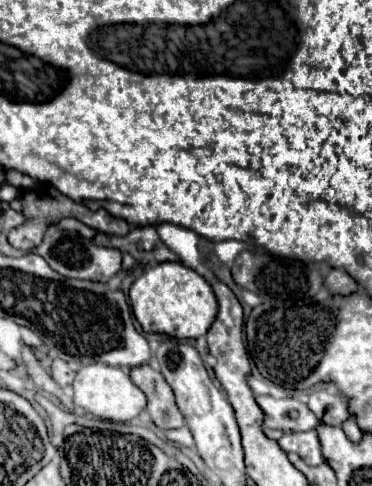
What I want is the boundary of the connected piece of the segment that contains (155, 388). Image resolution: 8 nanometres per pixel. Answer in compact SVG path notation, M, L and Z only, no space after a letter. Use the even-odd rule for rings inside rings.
M138 364L138 366L130 366L128 368L128 376L130 380L146 394L148 398L148 412L152 416L152 422L158 428L182 428L184 416L180 414L176 400L174 400L174 392L168 386L168 382L164 380L164 376L148 366L148 364Z

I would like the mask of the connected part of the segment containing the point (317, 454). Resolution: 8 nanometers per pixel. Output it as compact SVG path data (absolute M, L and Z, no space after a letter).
M316 430L284 434L280 438L280 446L282 446L284 452L296 452L310 466L318 466L320 462L324 462Z

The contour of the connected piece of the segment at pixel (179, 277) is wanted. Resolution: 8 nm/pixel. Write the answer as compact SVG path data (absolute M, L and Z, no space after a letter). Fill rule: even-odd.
M180 262L156 264L136 278L130 286L130 304L144 332L166 334L178 340L204 336L218 312L216 296L210 284L196 270L186 268Z

